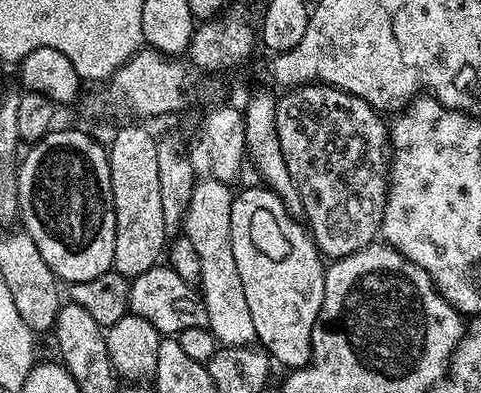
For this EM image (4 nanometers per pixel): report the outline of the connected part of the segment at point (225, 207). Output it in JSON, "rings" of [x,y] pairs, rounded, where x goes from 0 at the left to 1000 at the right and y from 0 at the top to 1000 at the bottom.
{"rings":[[[439,455],[410,458],[395,496],[393,527],[378,570],[380,601],[403,618],[420,690],[412,718],[412,743],[428,781],[428,835],[443,847],[459,880],[524,878],[532,868],[528,812],[511,774],[511,738],[503,733],[503,707],[495,700],[495,669],[486,669],[486,628],[478,618],[478,527],[484,483],[464,461]]]}

